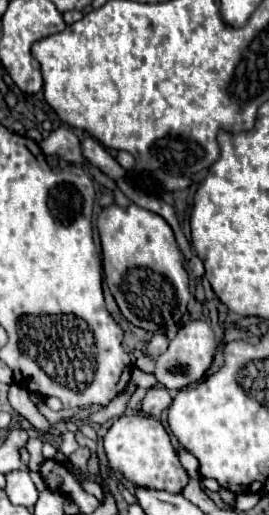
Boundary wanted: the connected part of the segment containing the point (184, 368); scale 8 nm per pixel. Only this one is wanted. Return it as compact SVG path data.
M202 319L188 321L178 331L178 335L170 341L168 349L158 357L154 377L166 389L178 389L178 387L184 387L192 381L198 381L204 375L204 371L210 367L214 351L216 351L216 337L214 337L214 331L210 329L210 325Z

